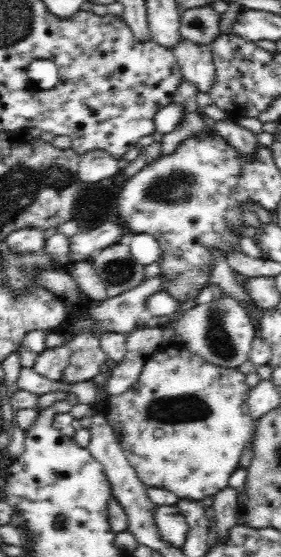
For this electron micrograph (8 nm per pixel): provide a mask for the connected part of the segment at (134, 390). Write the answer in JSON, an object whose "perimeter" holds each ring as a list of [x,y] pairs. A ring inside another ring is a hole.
{"perimeter":[[[180,344],[160,347],[145,364],[137,381],[125,393],[107,399],[103,410],[106,421],[118,433],[118,440],[129,463],[146,487],[167,489],[177,497],[202,500],[213,497],[229,485],[229,477],[253,435],[253,417],[248,404],[249,385],[238,368],[219,367],[205,362]]]}

